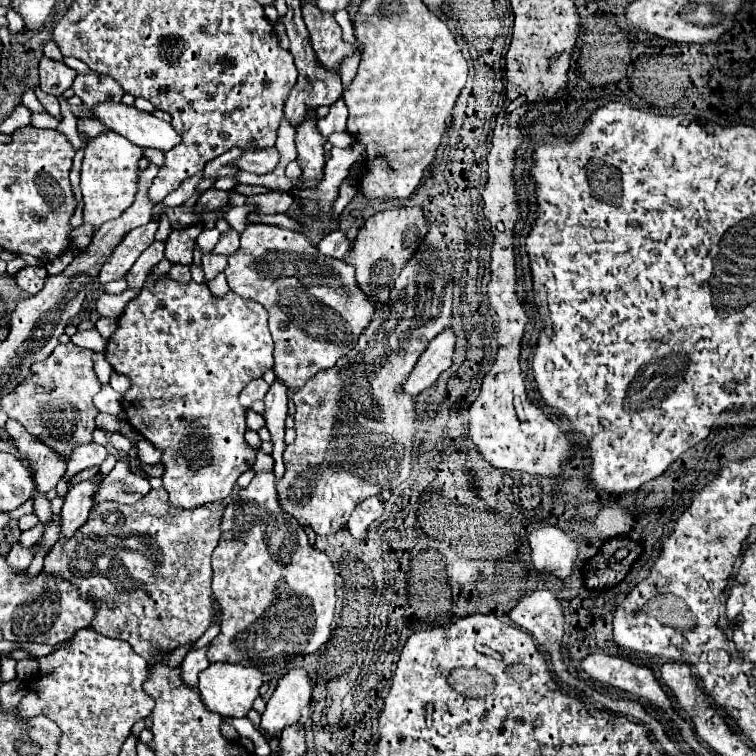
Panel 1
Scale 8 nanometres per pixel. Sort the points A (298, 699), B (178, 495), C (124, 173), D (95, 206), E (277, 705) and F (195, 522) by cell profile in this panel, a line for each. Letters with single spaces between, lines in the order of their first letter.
A E
B
C D
F

